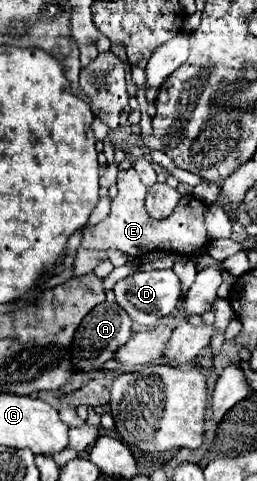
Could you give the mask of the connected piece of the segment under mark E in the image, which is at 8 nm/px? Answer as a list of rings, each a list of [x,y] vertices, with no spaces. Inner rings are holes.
[[[130,167],[128,171],[118,173],[118,195],[112,199],[110,213],[104,221],[94,227],[82,229],[82,247],[86,249],[118,249],[130,257],[144,257],[152,251],[170,251],[178,255],[194,255],[196,249],[206,249],[210,237],[204,225],[206,205],[194,195],[184,195],[170,217],[152,219],[144,209],[146,187],[140,181],[138,173]]]

